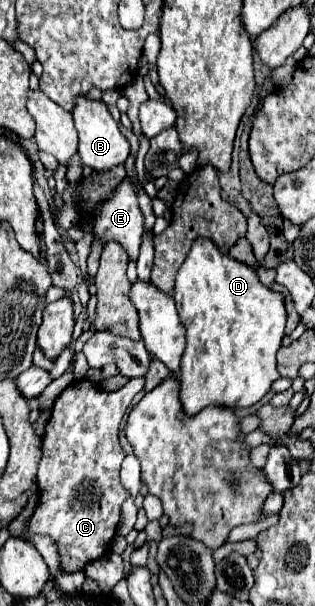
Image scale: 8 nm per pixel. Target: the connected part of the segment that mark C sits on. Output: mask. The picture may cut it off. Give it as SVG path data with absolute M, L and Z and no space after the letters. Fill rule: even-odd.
M145 377L129 379L129 383L119 391L101 391L87 379L71 383L53 403L53 415L43 435L43 457L39 461L37 483L39 483L39 505L29 521L31 535L49 535L59 545L63 569L73 573L81 571L85 563L103 557L111 539L115 537L117 523L121 517L121 505L129 497L127 489L119 479L119 467L125 451L119 447L119 425L131 403L131 399L143 389Z

